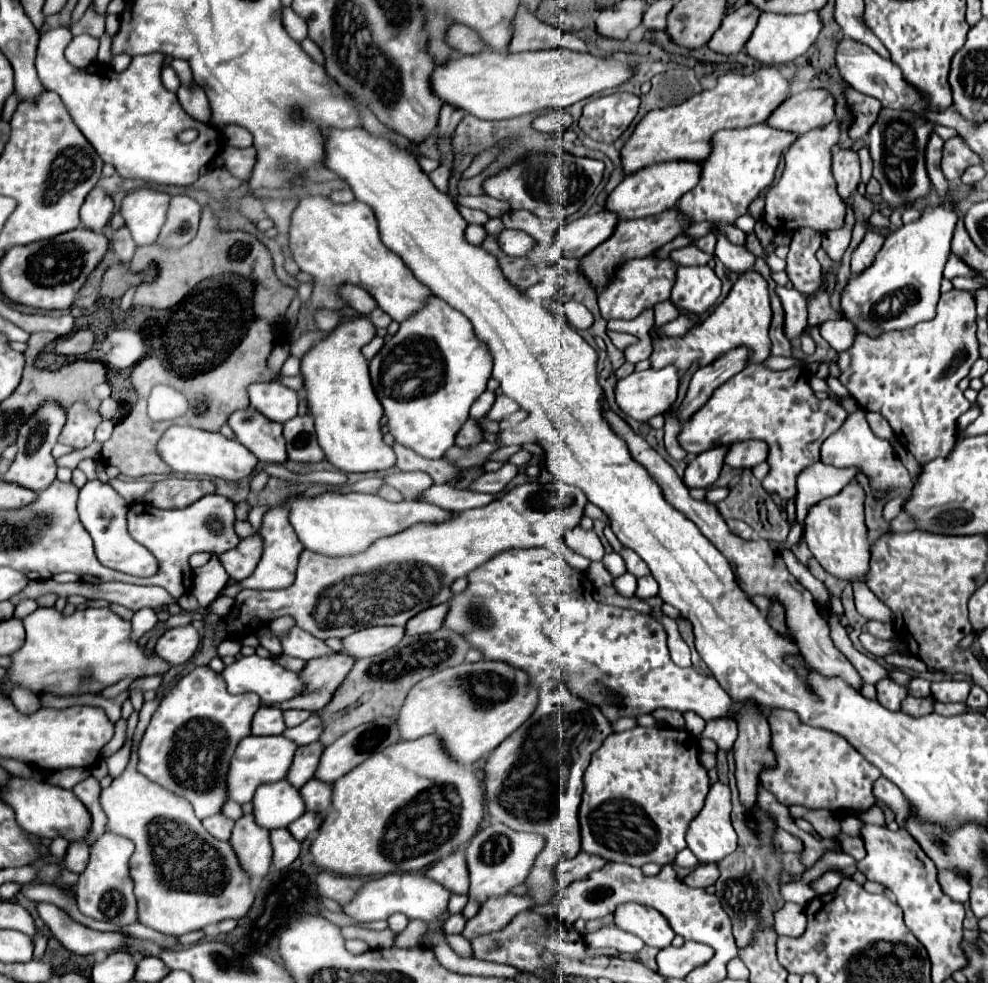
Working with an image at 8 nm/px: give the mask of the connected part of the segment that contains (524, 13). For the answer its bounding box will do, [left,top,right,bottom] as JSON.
[510,7,588,53]

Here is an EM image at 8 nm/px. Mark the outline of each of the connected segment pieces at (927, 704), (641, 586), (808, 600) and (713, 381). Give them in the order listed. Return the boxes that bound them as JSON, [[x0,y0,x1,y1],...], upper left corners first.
[[902,697,932,717],[636,575,658,597],[602,397,862,691],[678,347,750,423]]

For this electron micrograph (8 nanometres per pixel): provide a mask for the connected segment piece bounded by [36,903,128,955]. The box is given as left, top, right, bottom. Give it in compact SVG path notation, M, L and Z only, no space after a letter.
M38 903L36 909L52 935L72 953L90 955L96 951L128 951L126 937L122 933L92 931L70 919L60 907L52 903Z

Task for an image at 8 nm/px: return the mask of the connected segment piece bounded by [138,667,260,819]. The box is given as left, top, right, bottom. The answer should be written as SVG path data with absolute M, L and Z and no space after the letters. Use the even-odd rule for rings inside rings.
M210 667L192 669L162 699L156 713L152 715L152 721L138 749L140 757L138 771L144 773L150 781L162 785L164 789L170 789L180 797L186 797L192 803L196 817L204 819L214 813L220 813L220 807L226 801L226 767L232 759L238 741L250 735L250 721L258 707L260 707L260 697L256 693L232 695L226 691L226 683L220 673L214 673Z

